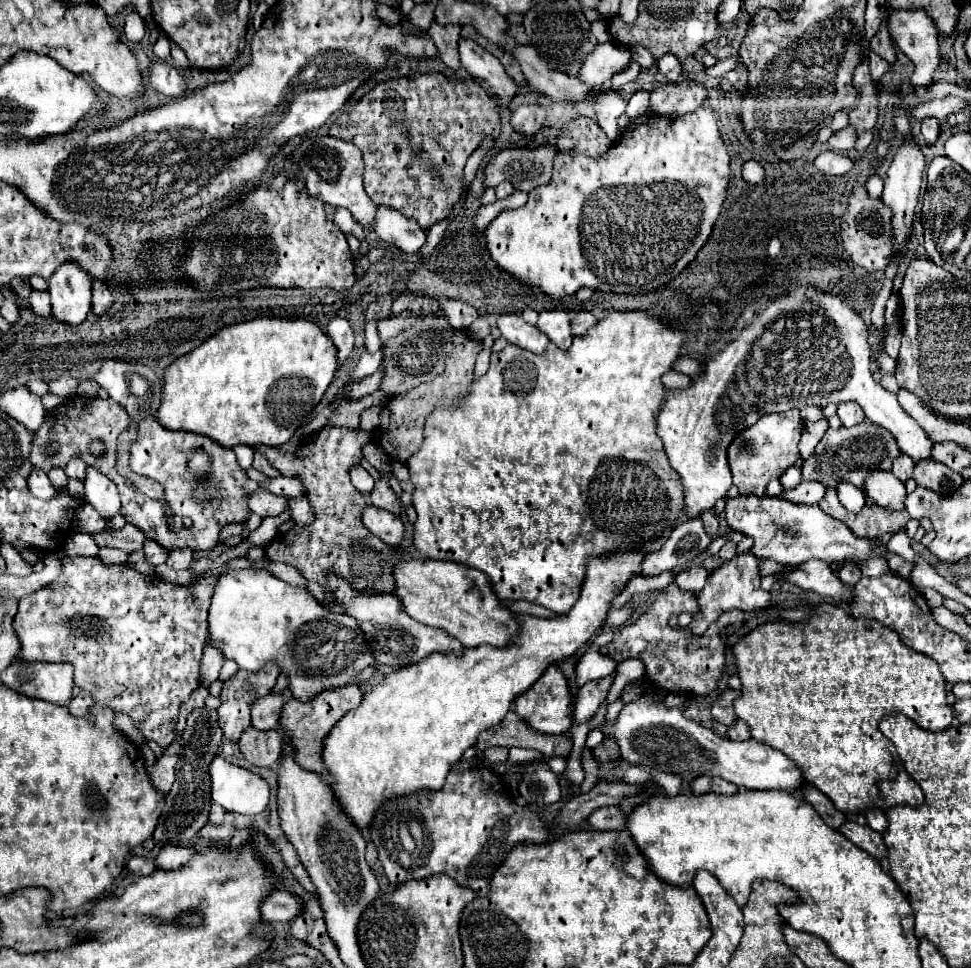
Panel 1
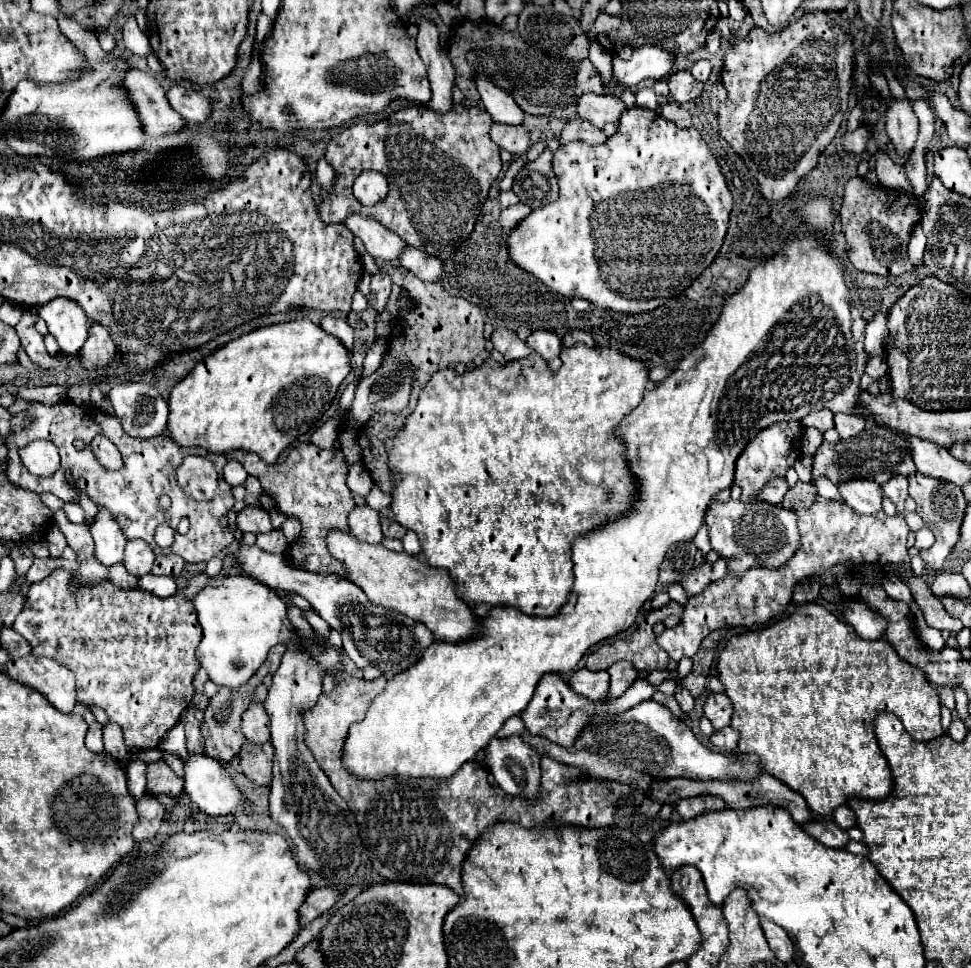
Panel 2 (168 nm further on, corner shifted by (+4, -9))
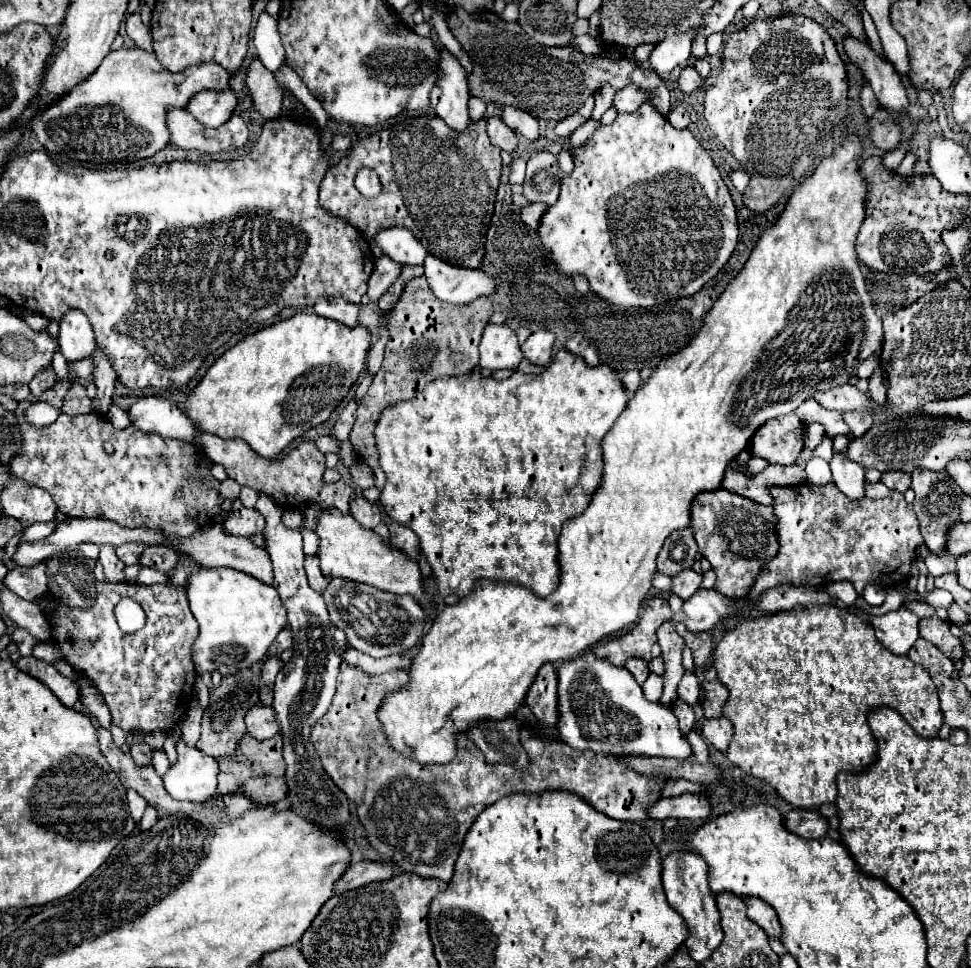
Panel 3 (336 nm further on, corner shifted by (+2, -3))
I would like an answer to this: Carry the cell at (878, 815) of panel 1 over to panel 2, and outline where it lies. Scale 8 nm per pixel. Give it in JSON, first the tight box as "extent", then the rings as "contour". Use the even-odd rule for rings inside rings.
{"extent":[834,804,856,830],"contour":[[[848,804],[846,806],[840,806],[840,810],[834,810],[834,820],[844,830],[856,826],[856,814],[854,814],[854,810],[850,810]]]}

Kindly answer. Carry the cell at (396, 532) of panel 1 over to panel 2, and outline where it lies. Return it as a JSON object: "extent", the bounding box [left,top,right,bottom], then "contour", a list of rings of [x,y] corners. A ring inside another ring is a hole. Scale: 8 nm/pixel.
{"extent":[348,506,384,544],"contour":[[[356,506],[348,516],[350,532],[368,544],[382,544],[384,534],[380,530],[380,514],[368,506]]]}

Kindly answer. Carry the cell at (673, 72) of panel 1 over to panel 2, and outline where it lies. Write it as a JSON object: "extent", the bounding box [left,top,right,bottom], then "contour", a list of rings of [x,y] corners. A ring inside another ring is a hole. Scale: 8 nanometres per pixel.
{"extent":[668,72,704,102],"contour":[[[674,72],[668,76],[668,88],[670,88],[670,96],[678,102],[690,102],[694,98],[698,98],[704,92],[704,84],[699,82],[690,74],[690,72]]]}

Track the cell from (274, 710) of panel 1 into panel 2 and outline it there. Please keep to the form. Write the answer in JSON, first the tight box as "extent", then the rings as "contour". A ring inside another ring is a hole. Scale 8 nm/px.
{"extent":[242,702,270,744],"contour":[[[252,702],[242,714],[242,732],[248,738],[248,742],[254,744],[264,744],[270,740],[270,722],[266,718],[262,702]]]}

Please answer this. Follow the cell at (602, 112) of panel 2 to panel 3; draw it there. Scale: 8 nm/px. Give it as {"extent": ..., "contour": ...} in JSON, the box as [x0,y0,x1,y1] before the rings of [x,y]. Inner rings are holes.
{"extent":[614,86,650,112],"contour":[[[624,86],[622,90],[616,92],[614,98],[614,108],[618,112],[636,112],[636,108],[640,108],[640,104],[646,104],[650,100],[648,92],[636,86]]]}

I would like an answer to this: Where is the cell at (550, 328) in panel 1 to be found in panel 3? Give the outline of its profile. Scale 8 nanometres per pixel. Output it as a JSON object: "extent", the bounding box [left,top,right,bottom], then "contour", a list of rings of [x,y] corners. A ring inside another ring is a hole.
{"extent":[522,330,554,366],"contour":[[[538,330],[530,334],[528,340],[522,344],[524,358],[530,360],[532,364],[548,366],[550,356],[552,356],[552,344],[554,344],[554,334],[548,330]]]}

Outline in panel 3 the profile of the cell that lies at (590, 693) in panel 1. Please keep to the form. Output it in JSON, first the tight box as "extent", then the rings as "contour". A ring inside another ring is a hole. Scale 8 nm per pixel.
{"extent":[626,658,648,684],"contour":[[[630,658],[626,660],[626,668],[630,670],[630,674],[636,678],[638,684],[642,684],[648,678],[648,662],[644,662],[642,658]]]}

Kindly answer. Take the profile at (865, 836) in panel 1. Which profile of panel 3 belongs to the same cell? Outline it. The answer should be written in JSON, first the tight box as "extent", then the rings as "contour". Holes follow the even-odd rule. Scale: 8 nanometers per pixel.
{"extent":[784,810,828,838],"contour":[[[792,810],[784,816],[784,828],[800,838],[824,838],[828,830],[826,818],[814,810]]]}

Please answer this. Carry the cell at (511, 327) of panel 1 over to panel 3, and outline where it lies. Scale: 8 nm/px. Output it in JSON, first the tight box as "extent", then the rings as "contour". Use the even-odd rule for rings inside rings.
{"extent":[480,324,522,370],"contour":[[[488,324],[480,342],[480,366],[486,370],[514,370],[522,362],[516,332],[506,324]]]}

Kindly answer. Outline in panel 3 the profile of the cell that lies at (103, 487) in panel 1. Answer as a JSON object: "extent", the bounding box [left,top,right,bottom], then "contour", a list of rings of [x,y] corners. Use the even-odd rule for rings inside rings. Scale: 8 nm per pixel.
{"extent":[98,544,126,582],"contour":[[[102,544],[100,546],[100,558],[98,562],[102,562],[104,566],[104,574],[106,574],[106,580],[108,582],[126,582],[126,576],[124,576],[124,562],[118,560],[116,552],[114,552],[114,546],[110,544]]]}

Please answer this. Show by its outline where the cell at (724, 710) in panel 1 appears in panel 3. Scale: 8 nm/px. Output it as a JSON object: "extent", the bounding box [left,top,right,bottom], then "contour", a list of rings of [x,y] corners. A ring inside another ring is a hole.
{"extent":[702,680,728,718],"contour":[[[704,680],[702,682],[702,706],[706,718],[718,718],[722,716],[722,706],[728,700],[728,688],[720,684],[720,680]]]}

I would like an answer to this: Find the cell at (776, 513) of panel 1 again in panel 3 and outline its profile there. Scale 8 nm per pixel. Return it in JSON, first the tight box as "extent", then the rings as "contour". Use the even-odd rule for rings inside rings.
{"extent":[690,488,778,598],"contour":[[[720,488],[702,492],[692,500],[690,520],[698,552],[710,562],[712,570],[716,572],[714,588],[726,598],[742,598],[742,574],[758,574],[758,570],[778,552],[772,508]]]}

